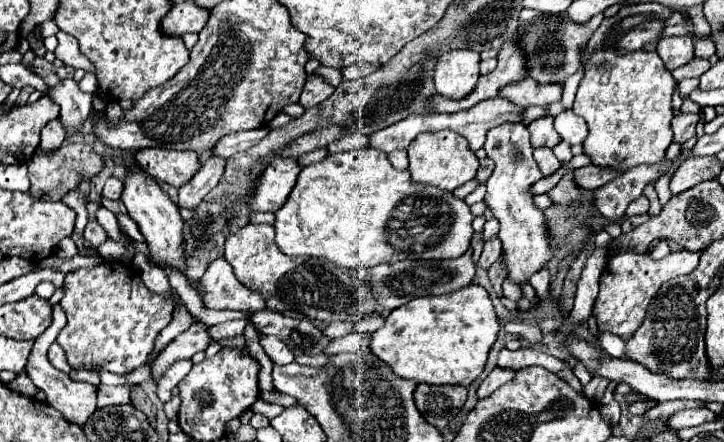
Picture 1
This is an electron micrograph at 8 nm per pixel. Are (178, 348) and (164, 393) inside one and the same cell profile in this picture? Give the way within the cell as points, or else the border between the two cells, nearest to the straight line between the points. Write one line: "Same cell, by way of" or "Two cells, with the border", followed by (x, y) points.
Two cells, with the border (156, 382), (163, 377), (165, 371), (175, 361), (191, 358)

